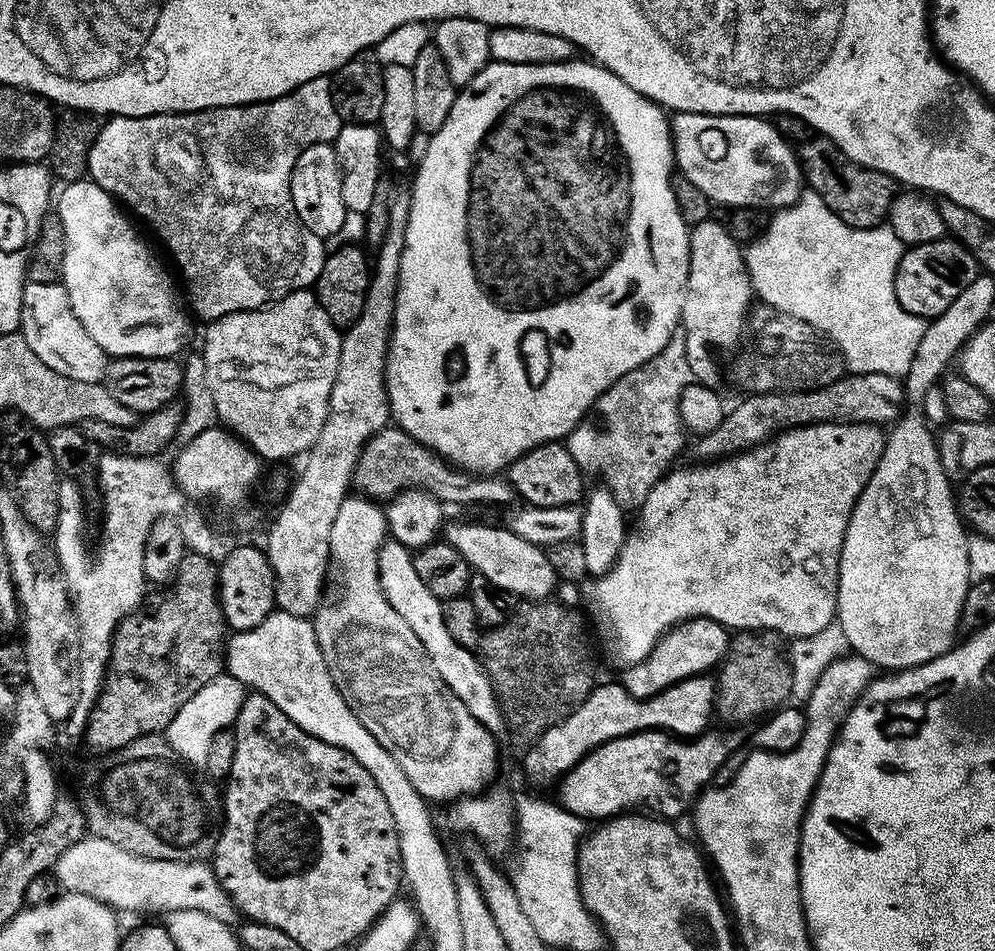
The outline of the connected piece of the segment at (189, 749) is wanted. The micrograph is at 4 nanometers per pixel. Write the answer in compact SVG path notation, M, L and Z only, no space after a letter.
M221 674L206 682L206 686L202 686L202 690L198 690L198 694L194 694L194 698L190 698L190 702L186 702L186 706L182 706L178 714L174 714L166 729L166 739L181 761L189 765L204 765L210 738L214 738L214 734L218 734L223 728L235 725L245 695L244 685L239 684L233 676Z

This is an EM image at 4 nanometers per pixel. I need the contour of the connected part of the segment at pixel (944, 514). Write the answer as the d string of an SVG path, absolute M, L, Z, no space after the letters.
M908 410L891 425L890 431L886 436L882 458L878 458L878 466L874 470L874 474L870 474L870 478L850 514L850 522L846 526L844 545L840 555L840 578L836 582L836 620L842 626L842 634L846 634L849 649L855 655L869 660L877 669L884 668L880 670L916 668L919 664L930 662L954 647L954 641L957 639L957 637L955 638L956 628L961 627L962 602L966 602L971 568L969 564L970 536L961 517L957 497L954 495L953 481L940 461L940 455L936 449L937 437L934 435L933 429L919 411Z

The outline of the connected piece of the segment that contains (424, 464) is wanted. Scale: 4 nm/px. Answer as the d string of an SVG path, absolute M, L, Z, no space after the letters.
M395 426L382 429L364 443L356 468L352 471L351 483L357 493L377 502L387 502L408 488L420 488L423 492L429 492L435 500L448 506L508 504L517 499L516 491L507 479L499 475L475 476L472 472L464 472Z

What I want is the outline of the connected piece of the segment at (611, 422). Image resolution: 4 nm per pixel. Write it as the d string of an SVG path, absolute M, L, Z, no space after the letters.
M677 334L649 364L630 370L630 374L611 384L596 399L592 411L568 433L566 446L580 471L604 477L603 487L625 509L640 509L644 505L642 490L652 488L657 478L673 467L672 459L679 454L686 437L680 419L680 395L693 382L684 337Z

